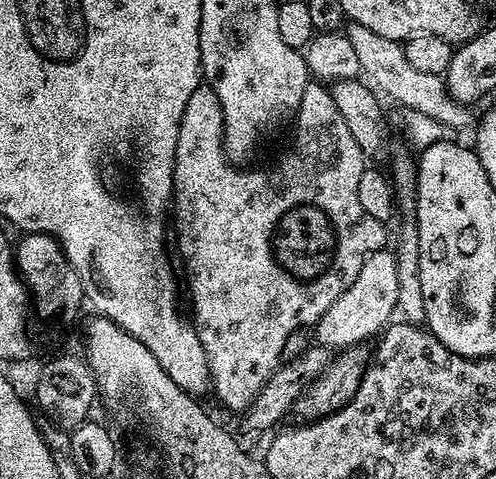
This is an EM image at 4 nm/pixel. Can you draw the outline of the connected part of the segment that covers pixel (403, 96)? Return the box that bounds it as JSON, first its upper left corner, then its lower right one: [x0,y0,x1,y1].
[344,24,475,130]

